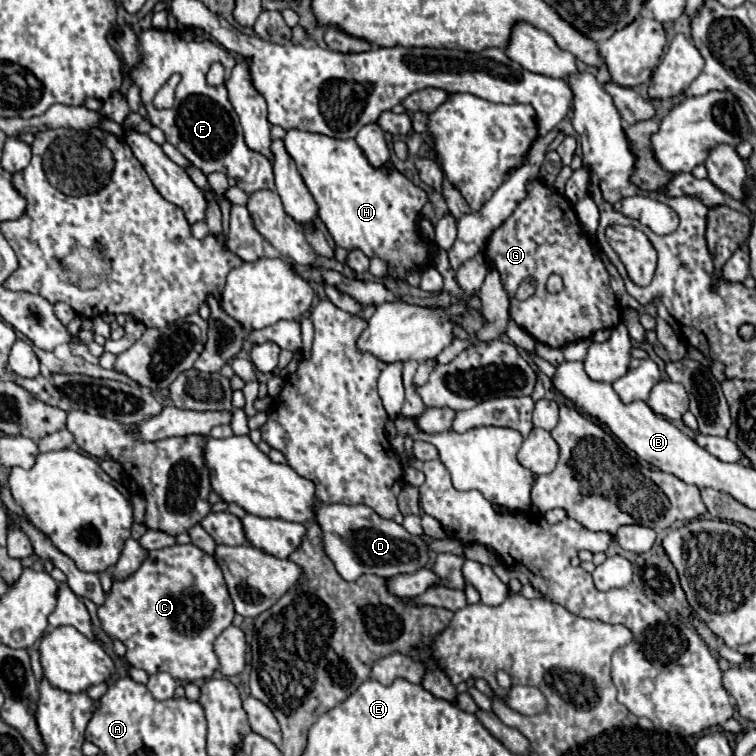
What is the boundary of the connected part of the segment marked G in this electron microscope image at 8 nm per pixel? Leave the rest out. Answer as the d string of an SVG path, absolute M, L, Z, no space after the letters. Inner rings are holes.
M542 180L528 184L528 196L492 234L486 244L486 254L490 264L500 270L510 294L516 294L526 278L534 278L536 292L524 302L512 300L510 308L512 320L534 340L562 348L568 342L590 338L600 328L620 324L620 304L608 284L606 266L600 256L596 256L588 234L582 230L574 206ZM550 274L562 276L564 292L548 294L546 280Z

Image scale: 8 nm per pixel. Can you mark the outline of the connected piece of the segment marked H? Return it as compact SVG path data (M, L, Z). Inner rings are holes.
M288 130L284 144L288 154L294 158L298 172L302 174L310 194L318 204L318 218L326 224L336 246L342 246L348 250L358 248L368 258L374 258L374 256L380 258L388 266L386 278L392 278L392 280L404 280L404 276L410 270L422 272L430 268L436 254L436 244L422 238L416 228L420 210L428 202L428 194L416 184L412 184L404 174L400 174L392 162L376 168L368 162L364 150L354 140L336 140L324 134L312 134L302 130Z

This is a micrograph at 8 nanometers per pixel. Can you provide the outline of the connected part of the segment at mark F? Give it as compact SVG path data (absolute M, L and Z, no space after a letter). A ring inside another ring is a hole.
M148 28L140 38L140 50L142 50L142 62L132 68L130 78L134 84L142 90L142 102L148 108L150 122L164 130L166 142L174 144L194 166L198 166L204 174L212 172L224 172L226 176L232 176L236 180L242 180L248 172L252 172L252 192L256 190L274 190L274 174L272 174L272 162L260 154L252 152L246 142L240 128L240 120L228 100L226 86L208 86L206 84L206 72L212 62L222 62L226 74L230 76L236 58L222 48L220 44L212 40L184 40L172 30L158 30ZM174 74L182 74L182 80L176 86L176 102L168 110L156 110L152 106L152 100L156 92L166 84L166 80Z

